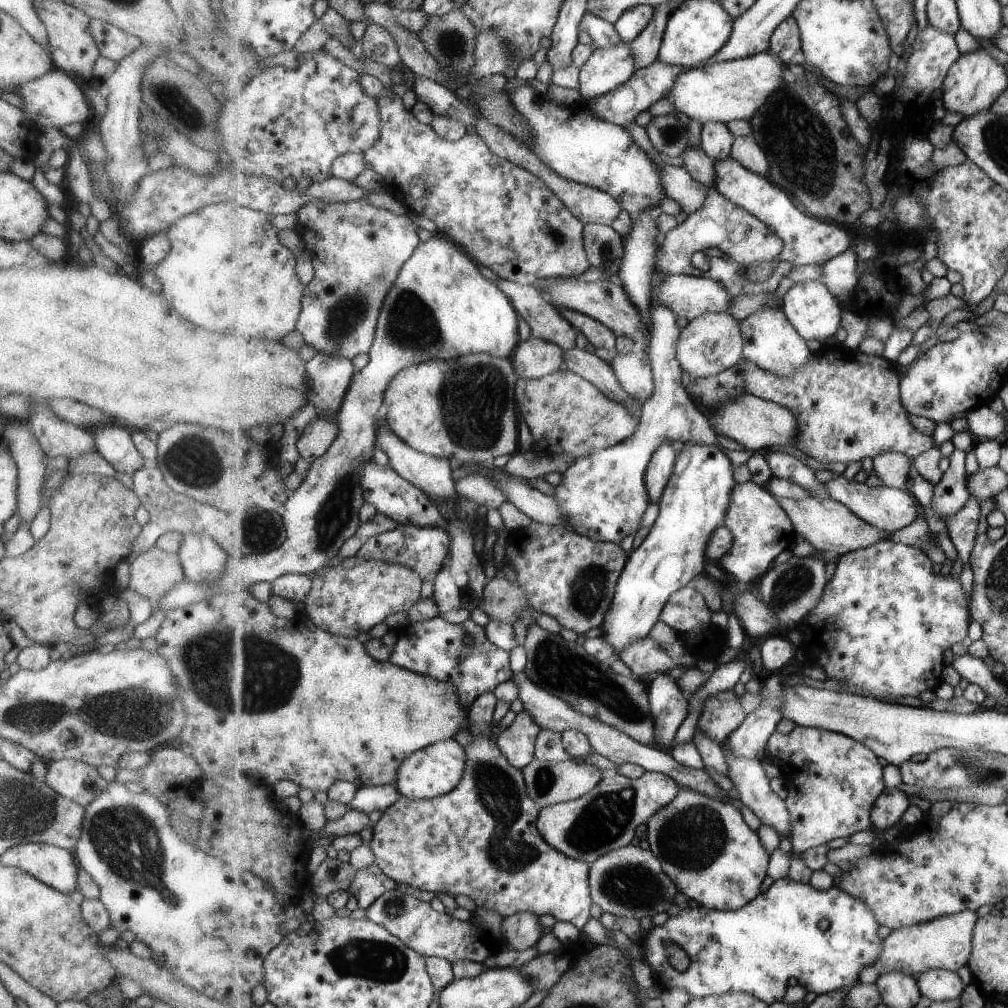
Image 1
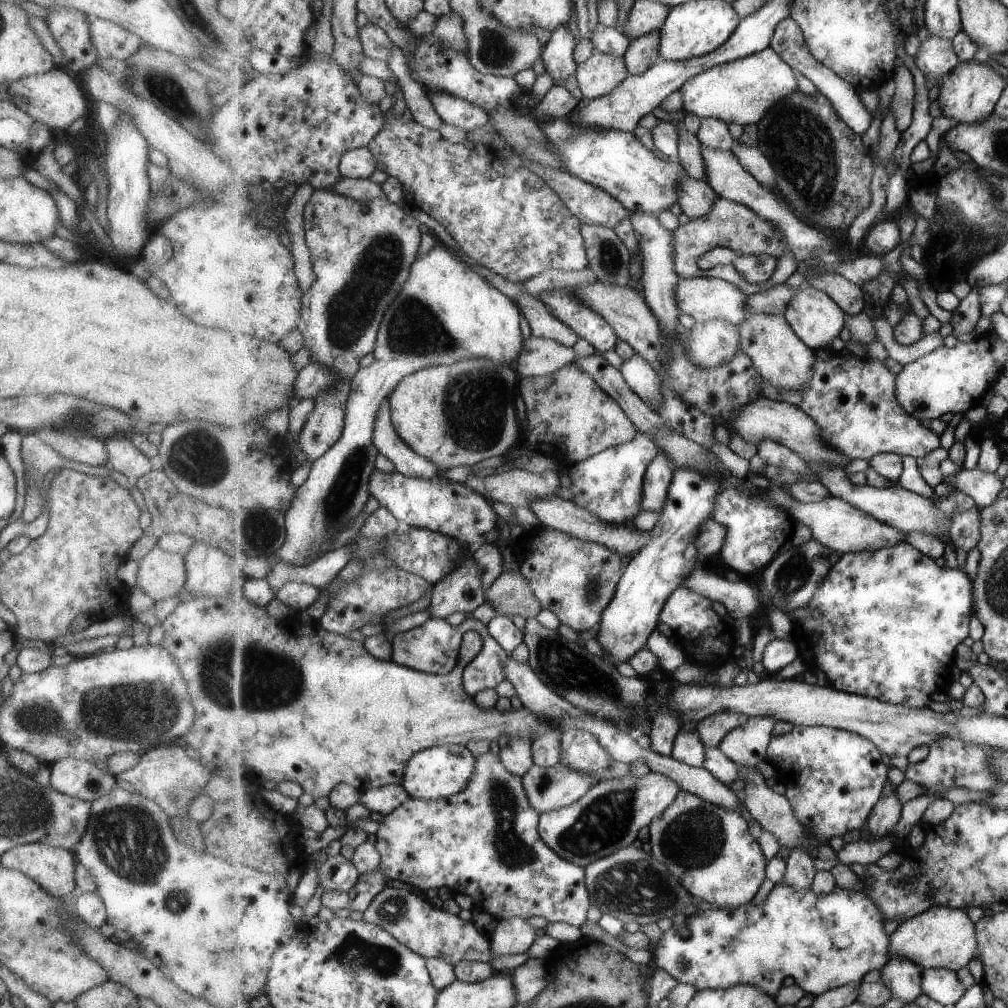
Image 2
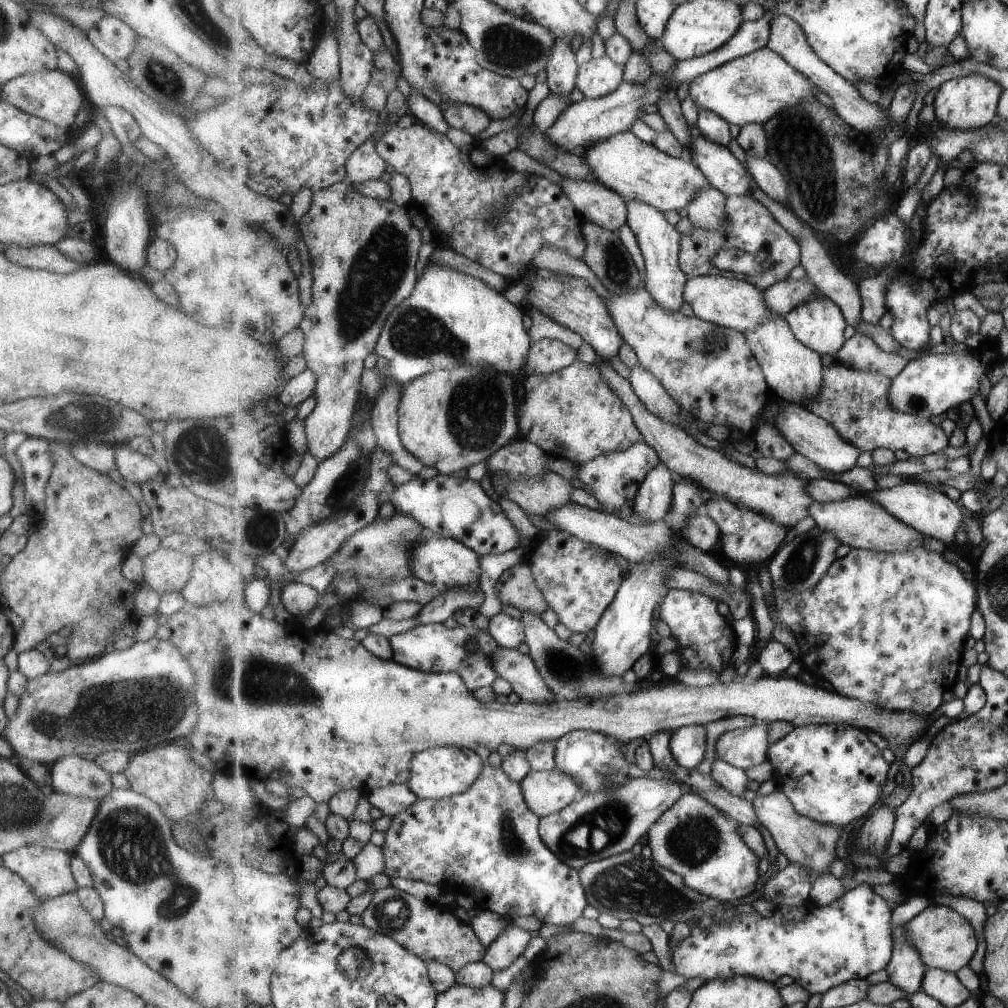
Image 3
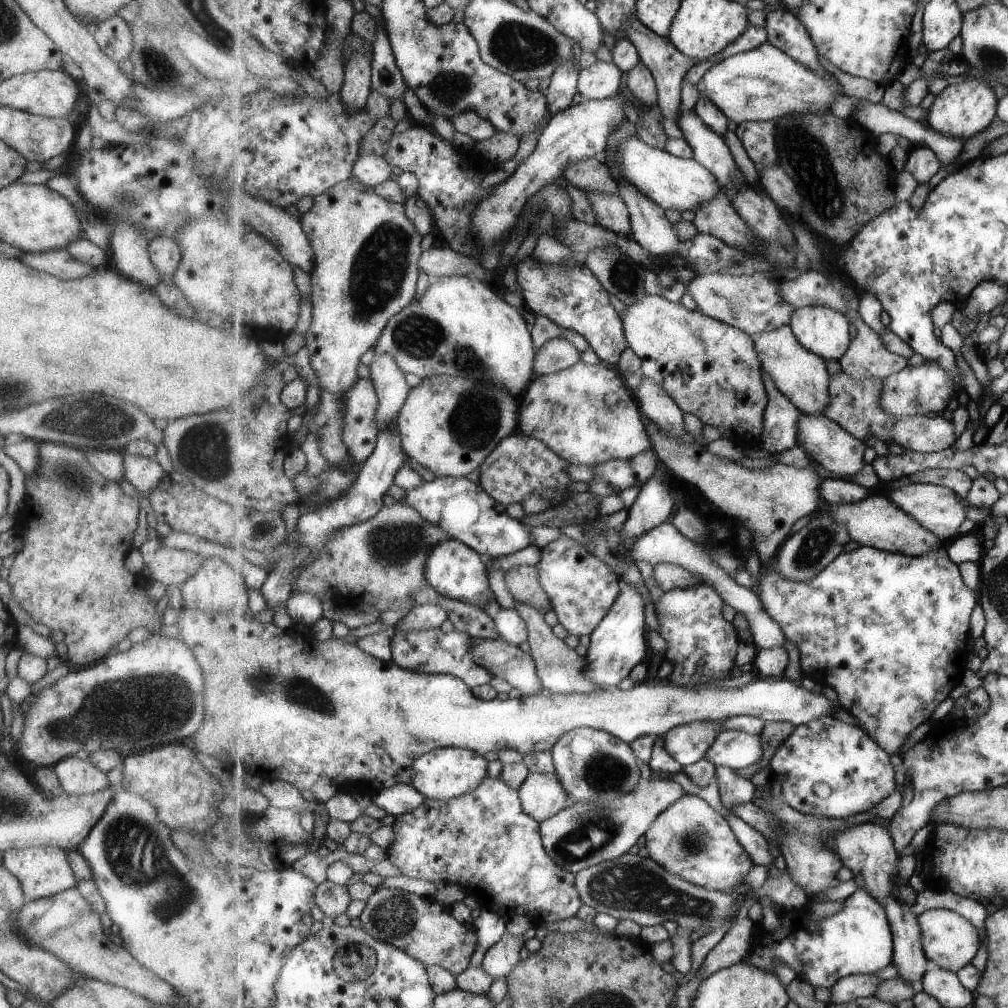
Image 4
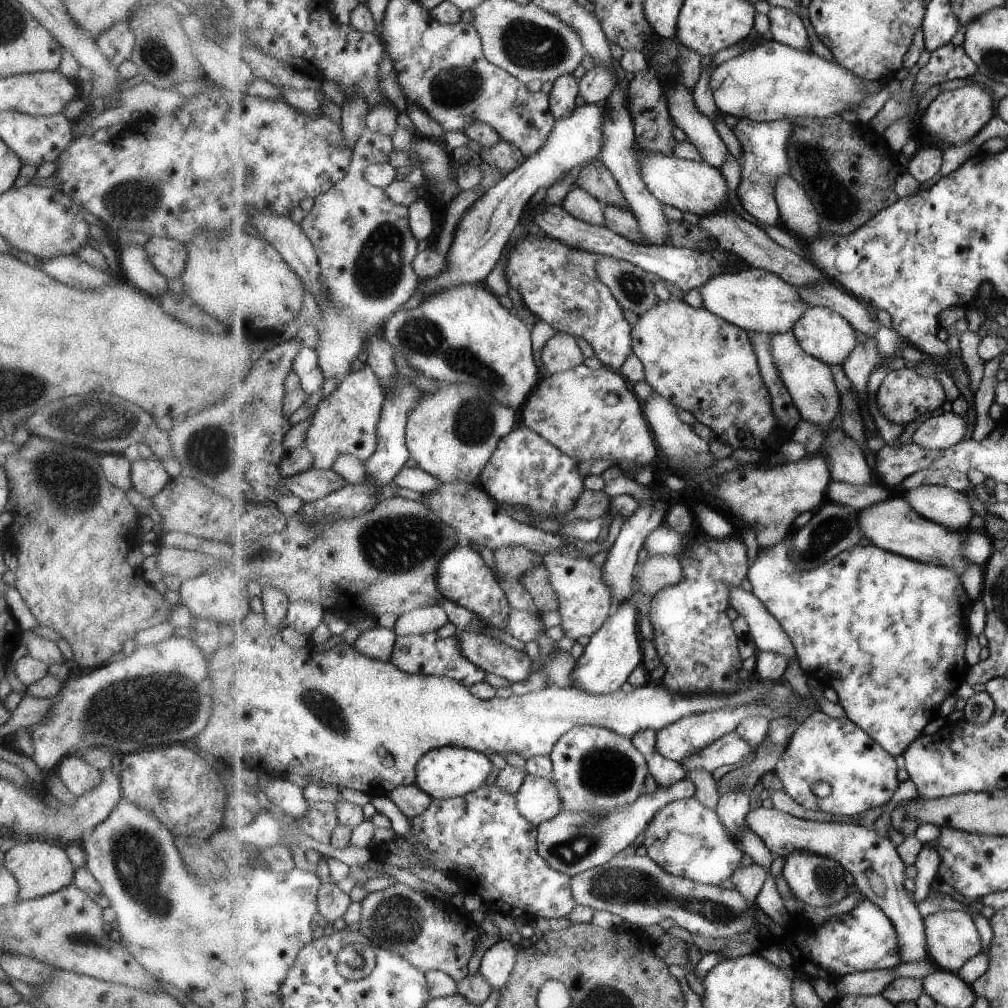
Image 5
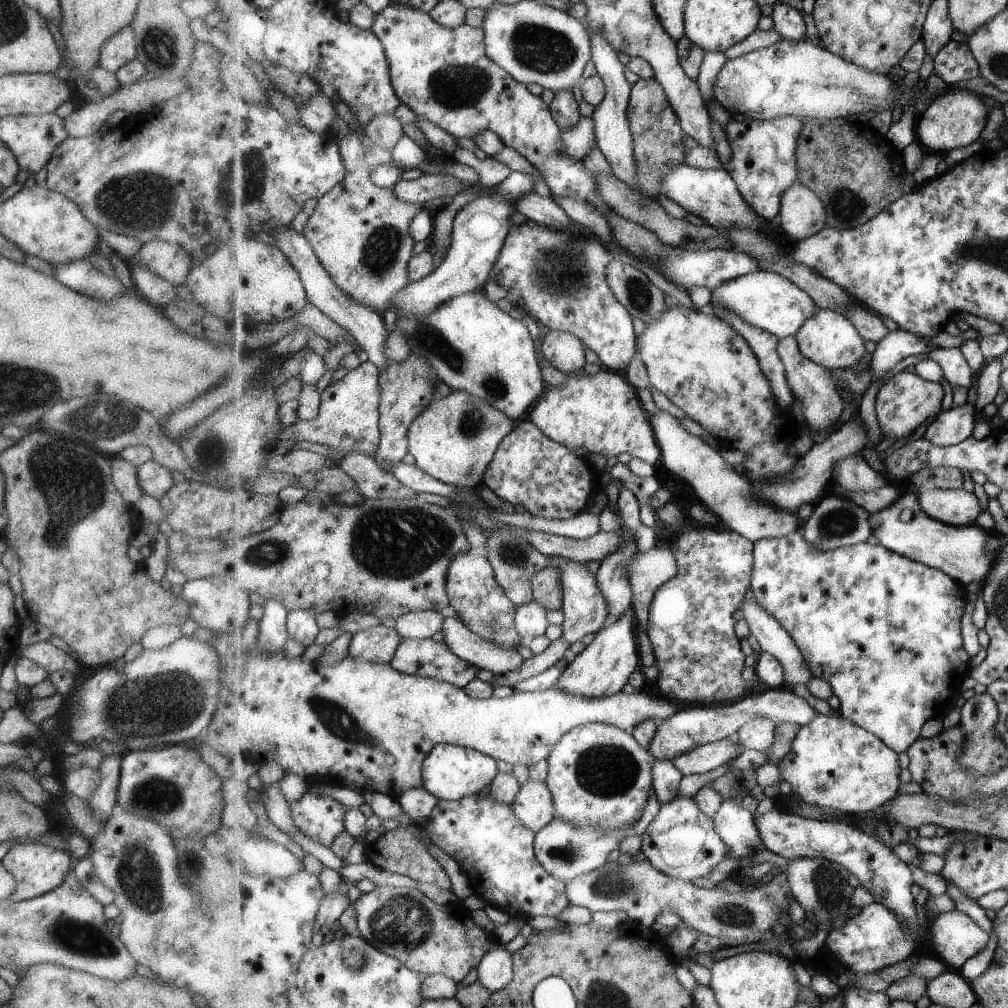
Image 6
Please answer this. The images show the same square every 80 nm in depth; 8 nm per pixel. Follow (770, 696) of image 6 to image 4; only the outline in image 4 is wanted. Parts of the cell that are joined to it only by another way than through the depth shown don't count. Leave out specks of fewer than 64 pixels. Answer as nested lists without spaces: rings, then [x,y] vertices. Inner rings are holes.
[[[695,721],[673,727],[662,735],[667,752],[683,766],[699,762],[723,732],[723,722]]]

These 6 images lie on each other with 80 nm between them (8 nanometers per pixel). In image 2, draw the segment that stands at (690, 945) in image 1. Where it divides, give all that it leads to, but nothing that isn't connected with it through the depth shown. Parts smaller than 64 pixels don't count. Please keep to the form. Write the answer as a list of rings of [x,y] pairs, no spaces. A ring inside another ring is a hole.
[[[781,882],[774,885],[764,902],[757,906],[752,904],[743,905],[729,912],[725,910],[698,911],[687,919],[686,927],[689,931],[687,938],[683,938],[675,928],[672,928],[670,931],[665,931],[663,938],[659,942],[651,944],[650,950],[652,952],[652,958],[649,968],[657,966],[674,978],[677,984],[691,983],[698,988],[698,991],[716,988],[728,989],[739,983],[749,983],[760,986],[768,993],[776,995],[780,988],[783,987],[783,980],[785,980],[785,978],[793,978],[795,984],[804,988],[807,994],[811,994],[816,998],[828,990],[833,990],[846,984],[863,983],[863,976],[865,976],[867,972],[871,972],[871,970],[881,970],[890,961],[891,935],[887,932],[886,920],[887,918],[883,914],[881,907],[875,900],[870,898],[865,890],[851,891],[837,887],[835,893],[831,893],[827,896],[819,896],[811,889],[809,891],[797,890],[795,887]]]

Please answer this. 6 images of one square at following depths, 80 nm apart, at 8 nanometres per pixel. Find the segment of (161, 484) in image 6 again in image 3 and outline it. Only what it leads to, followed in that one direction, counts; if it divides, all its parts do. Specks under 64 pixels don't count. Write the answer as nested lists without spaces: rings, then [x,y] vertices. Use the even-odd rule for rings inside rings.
[[[128,444],[117,445],[114,449],[116,469],[127,482],[142,485],[159,472],[159,467],[150,457],[130,449]]]

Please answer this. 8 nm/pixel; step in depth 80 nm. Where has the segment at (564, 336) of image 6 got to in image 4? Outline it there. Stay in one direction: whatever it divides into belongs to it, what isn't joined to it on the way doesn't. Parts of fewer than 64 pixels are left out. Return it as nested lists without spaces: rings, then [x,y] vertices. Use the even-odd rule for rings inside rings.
[[[557,337],[546,342],[537,352],[534,362],[536,376],[568,369],[581,360],[581,352],[569,339]]]

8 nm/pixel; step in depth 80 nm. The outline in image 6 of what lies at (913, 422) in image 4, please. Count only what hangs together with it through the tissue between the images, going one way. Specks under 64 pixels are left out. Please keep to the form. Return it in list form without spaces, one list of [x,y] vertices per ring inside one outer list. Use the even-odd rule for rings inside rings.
[[[991,402],[981,411],[976,404],[965,403],[951,406],[941,411],[927,427],[924,437],[939,446],[956,445],[967,440],[975,430],[975,422],[979,418],[993,417],[997,412],[996,405]]]

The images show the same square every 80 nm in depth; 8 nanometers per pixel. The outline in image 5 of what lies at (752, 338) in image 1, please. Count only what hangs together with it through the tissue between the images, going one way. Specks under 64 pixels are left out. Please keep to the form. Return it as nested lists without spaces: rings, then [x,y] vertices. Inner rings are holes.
[[[793,331],[771,336],[773,356],[780,368],[781,378],[801,411],[803,420],[820,426],[829,425],[841,412],[841,396],[837,392],[832,366],[808,355]]]

